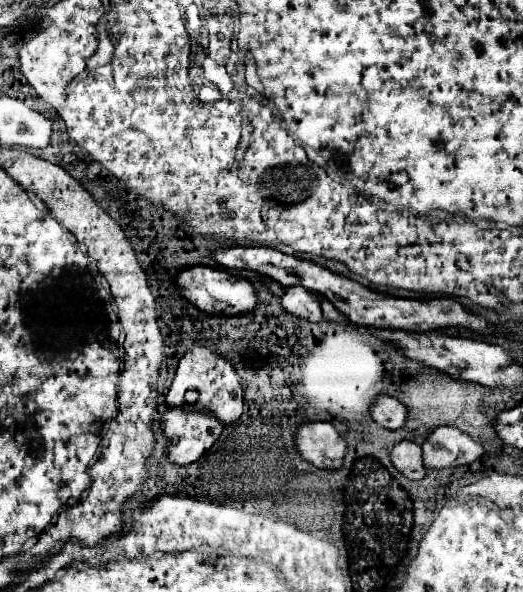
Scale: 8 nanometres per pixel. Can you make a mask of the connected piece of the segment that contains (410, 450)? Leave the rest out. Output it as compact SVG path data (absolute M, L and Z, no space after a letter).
M403 440L395 444L391 450L391 462L409 480L421 480L427 474L421 460L421 446L415 442Z

